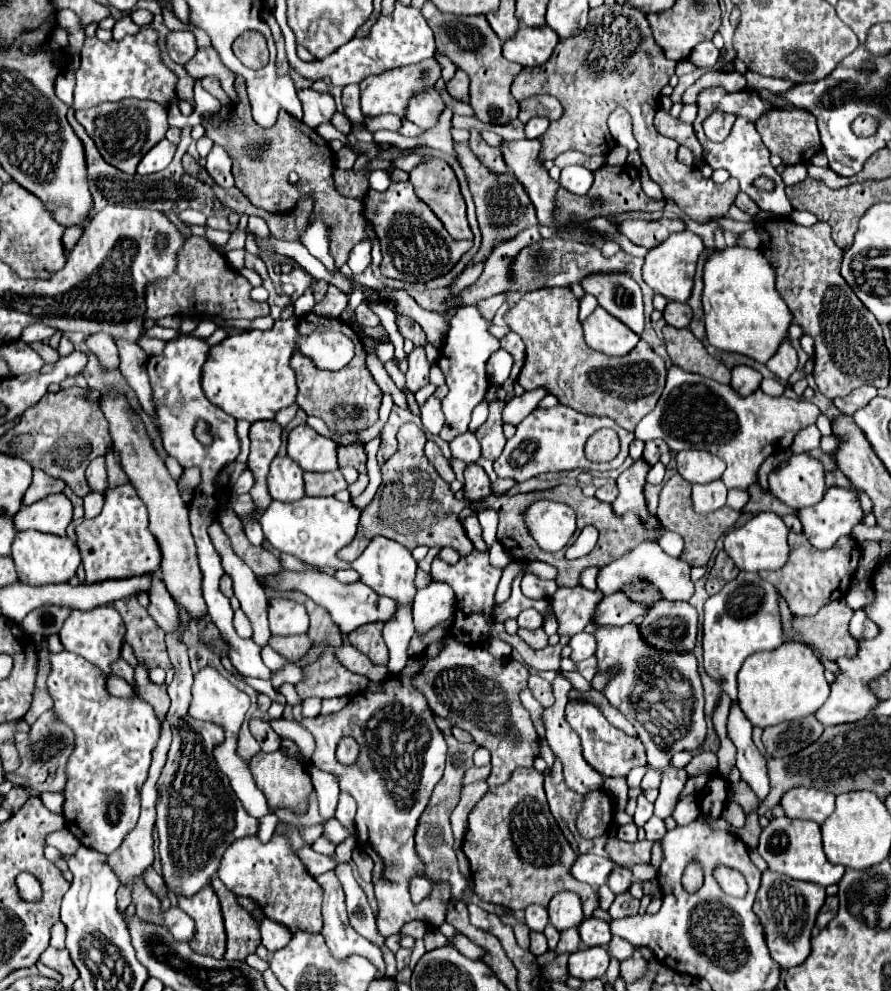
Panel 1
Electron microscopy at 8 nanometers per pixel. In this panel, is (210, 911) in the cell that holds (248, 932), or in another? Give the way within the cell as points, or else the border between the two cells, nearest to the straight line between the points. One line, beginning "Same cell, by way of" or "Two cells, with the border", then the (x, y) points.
Two cells, with the border (210, 884), (220, 899), (221, 913), (224, 919), (227, 936), (224, 957)

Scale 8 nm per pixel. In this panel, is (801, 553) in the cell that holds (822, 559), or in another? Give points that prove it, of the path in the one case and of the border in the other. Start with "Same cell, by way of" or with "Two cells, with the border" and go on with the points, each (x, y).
Same cell, by way of (812, 556)

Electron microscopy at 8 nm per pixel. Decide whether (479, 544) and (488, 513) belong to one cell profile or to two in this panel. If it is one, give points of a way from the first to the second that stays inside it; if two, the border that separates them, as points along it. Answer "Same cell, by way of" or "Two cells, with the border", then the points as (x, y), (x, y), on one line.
Two cells, with the border (476, 513), (476, 516), (478, 517), (478, 520), (480, 521), (483, 530), (482, 536), (484, 542), (486, 542), (486, 544), (489, 547)

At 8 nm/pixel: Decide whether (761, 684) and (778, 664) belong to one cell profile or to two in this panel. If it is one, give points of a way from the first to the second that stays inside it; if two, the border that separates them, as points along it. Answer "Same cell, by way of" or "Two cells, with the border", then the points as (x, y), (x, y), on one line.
Same cell, by way of (766, 674)

